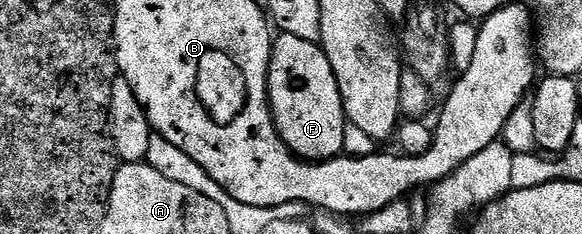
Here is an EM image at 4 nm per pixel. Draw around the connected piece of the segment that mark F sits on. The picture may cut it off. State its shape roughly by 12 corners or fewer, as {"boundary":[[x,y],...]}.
{"boundary":[[278,34],[269,105],[298,159],[345,150],[347,120],[320,43]]}

